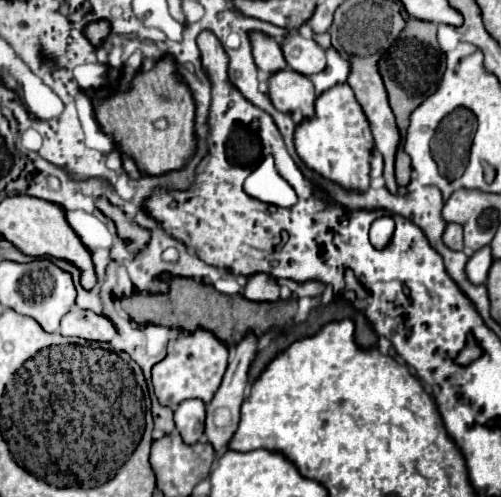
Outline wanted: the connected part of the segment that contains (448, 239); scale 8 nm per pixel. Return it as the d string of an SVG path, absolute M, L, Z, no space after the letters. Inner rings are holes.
M450 223L442 235L442 241L448 249L454 249L454 251L462 251L462 227L456 225L456 223Z

